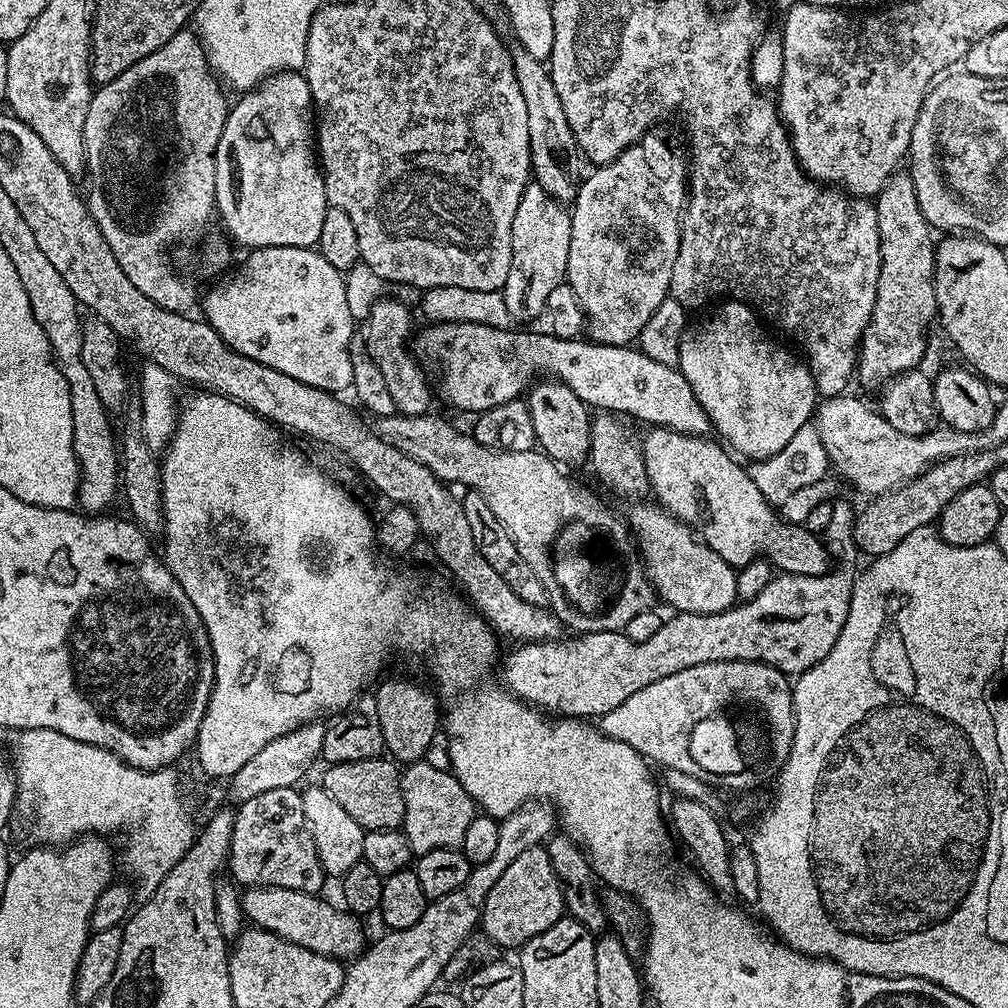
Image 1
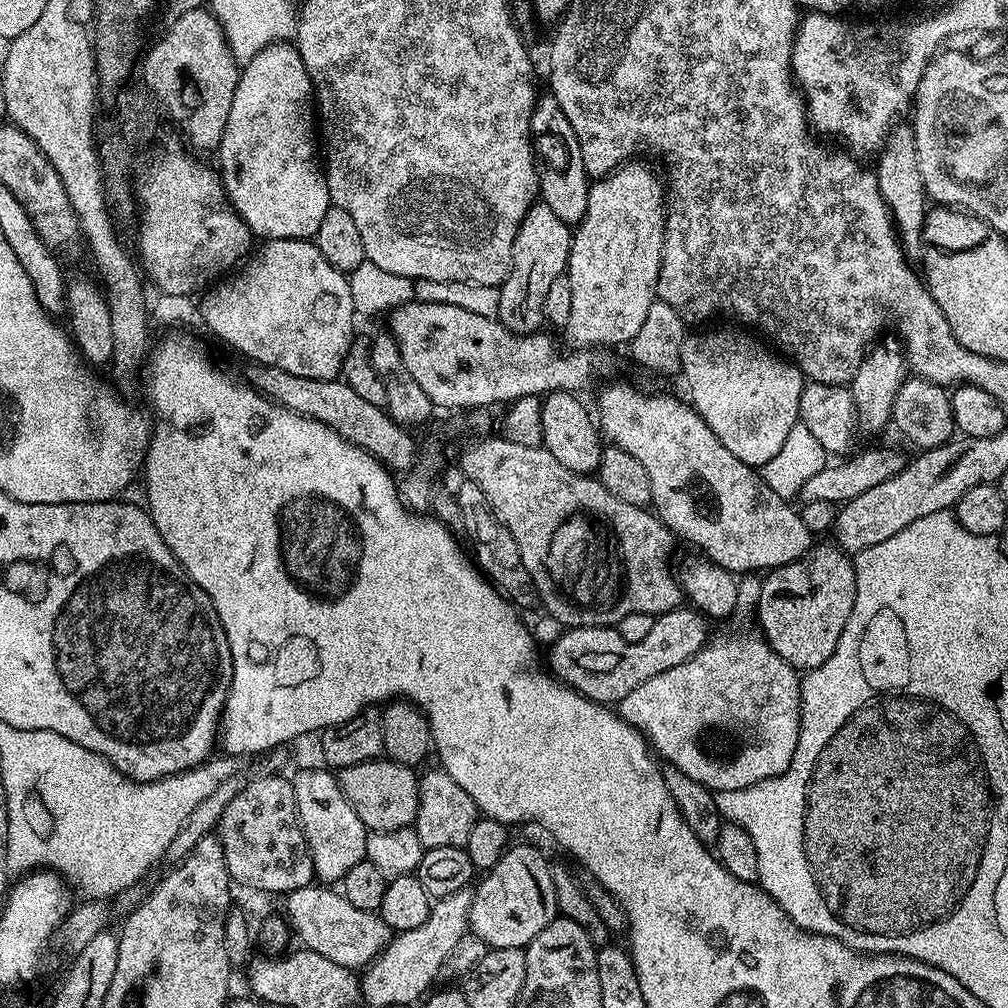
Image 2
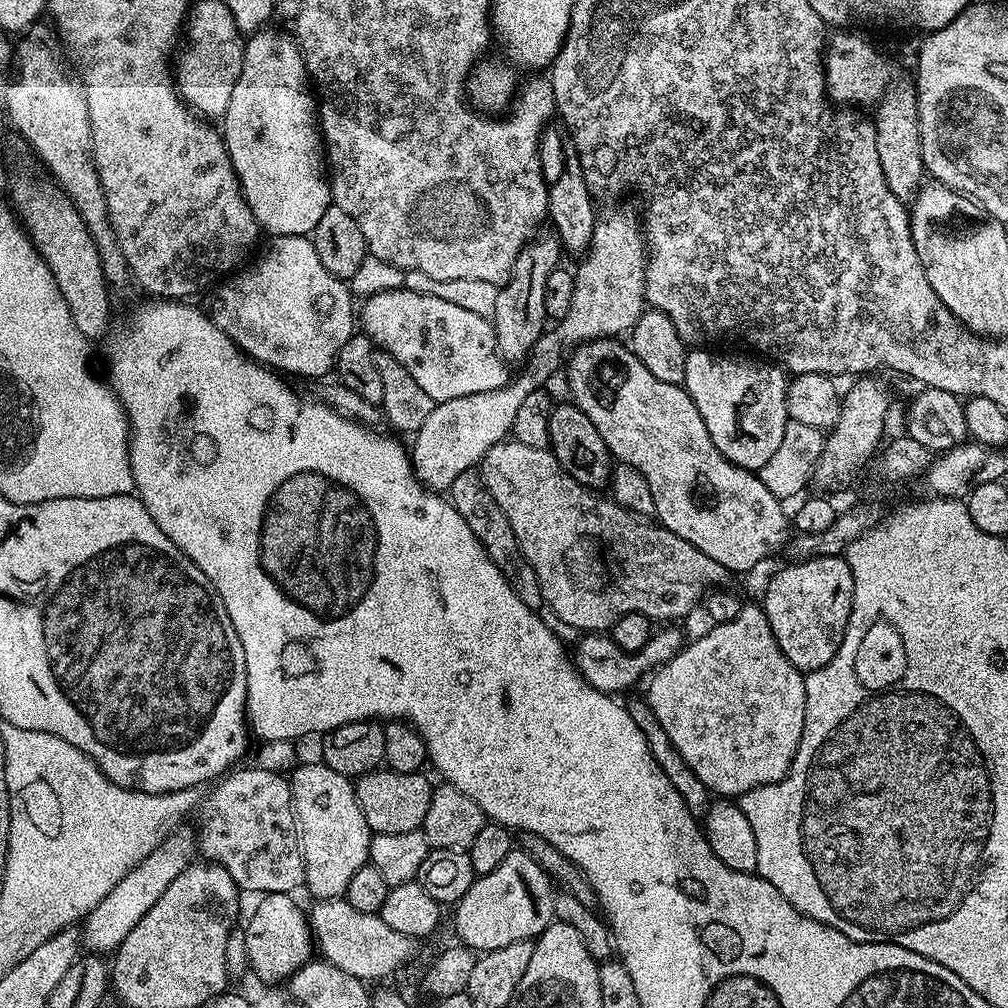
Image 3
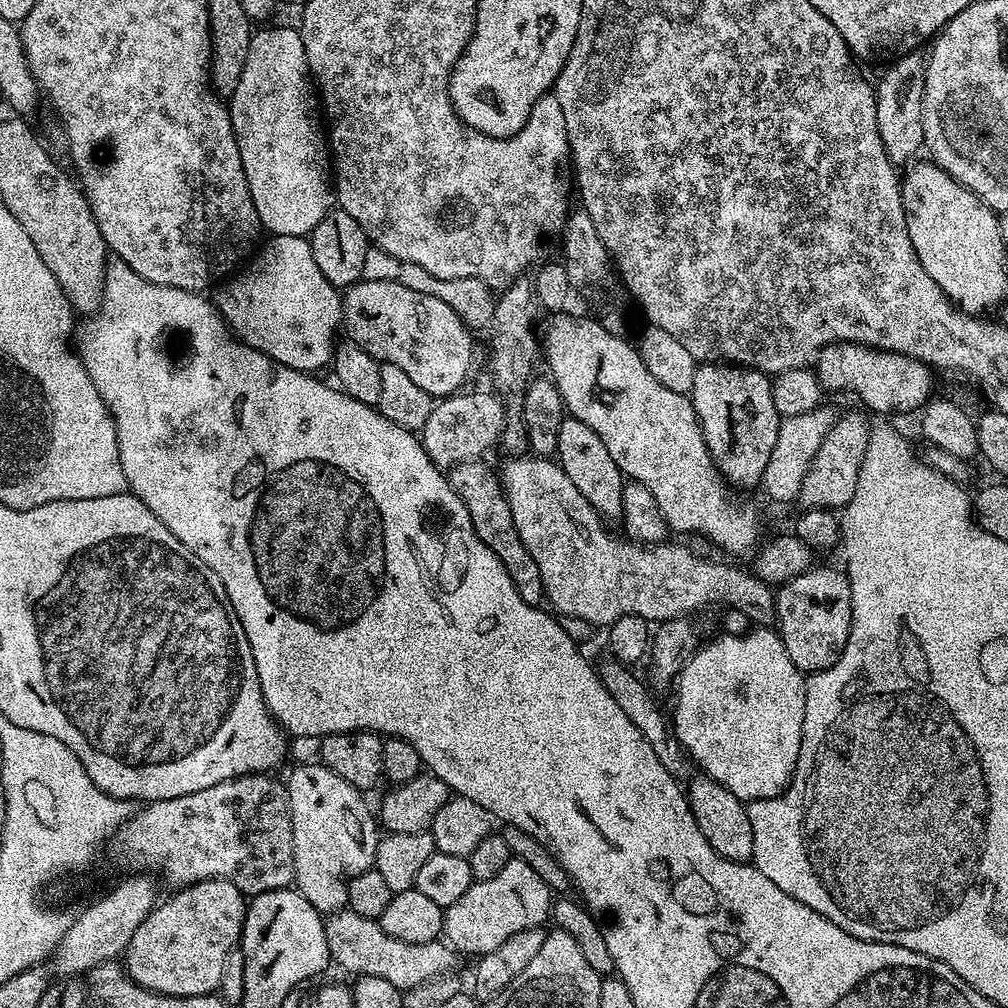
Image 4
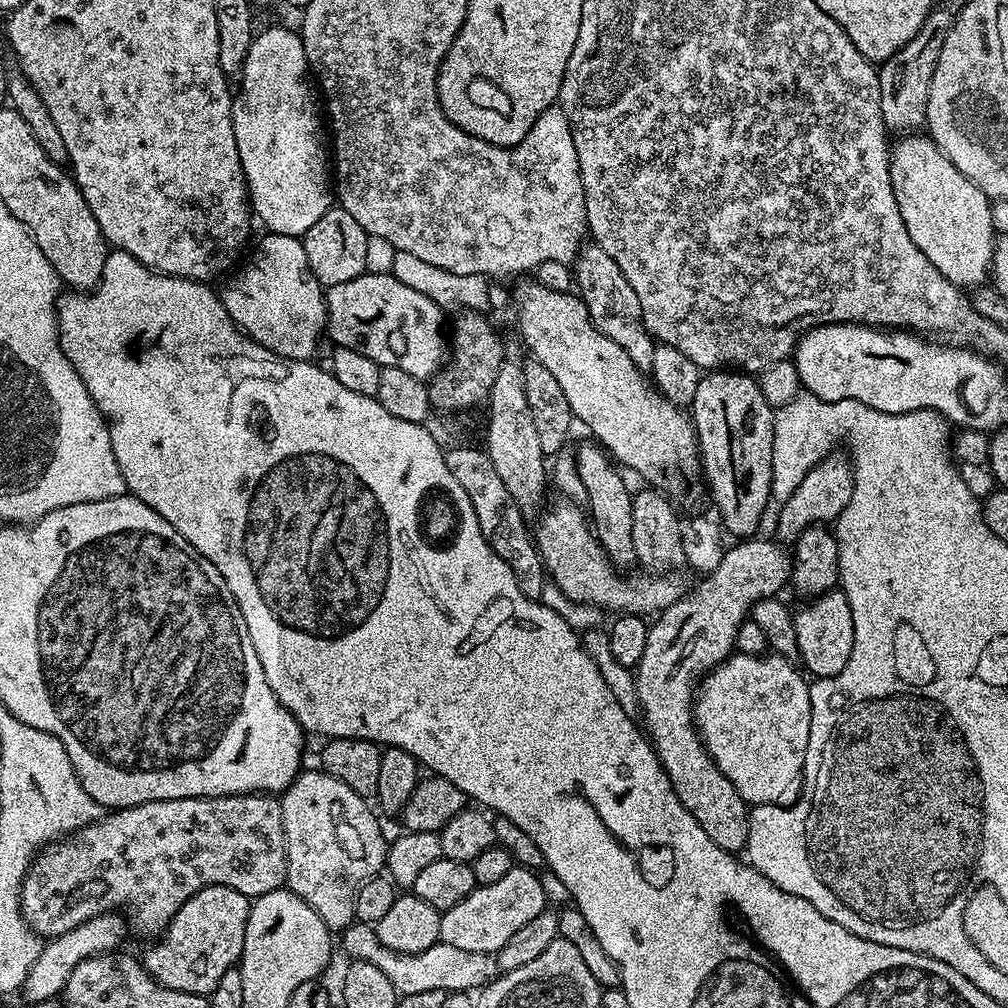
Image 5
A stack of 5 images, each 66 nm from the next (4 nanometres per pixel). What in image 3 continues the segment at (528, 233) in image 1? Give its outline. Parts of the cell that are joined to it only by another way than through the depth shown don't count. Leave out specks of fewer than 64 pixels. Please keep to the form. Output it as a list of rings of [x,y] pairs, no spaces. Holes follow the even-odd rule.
[[[537,235],[529,240],[520,251],[506,283],[499,285],[497,302],[491,318],[492,328],[496,331],[496,348],[506,362],[523,362],[531,352],[534,342],[546,330],[546,315],[543,299],[545,297],[547,276],[558,268],[562,249],[555,235]]]

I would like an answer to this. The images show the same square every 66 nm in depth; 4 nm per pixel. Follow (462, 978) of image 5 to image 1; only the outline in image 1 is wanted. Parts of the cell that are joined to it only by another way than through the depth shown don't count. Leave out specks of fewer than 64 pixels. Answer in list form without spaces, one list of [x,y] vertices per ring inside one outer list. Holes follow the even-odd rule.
[[[252,886],[241,893],[241,903],[243,915],[249,921],[251,919],[255,927],[332,959],[350,960],[361,955],[368,940],[363,921],[355,913],[336,908],[315,893],[286,890],[285,887]]]

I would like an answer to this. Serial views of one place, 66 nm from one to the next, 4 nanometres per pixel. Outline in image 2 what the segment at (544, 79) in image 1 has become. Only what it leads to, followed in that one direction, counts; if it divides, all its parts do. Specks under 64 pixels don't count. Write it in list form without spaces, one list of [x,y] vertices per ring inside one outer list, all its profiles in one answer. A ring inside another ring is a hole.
[[[544,94],[537,99],[532,111],[532,135],[536,138],[544,135],[553,136],[560,143],[561,150],[568,155],[564,168],[548,168],[545,172],[543,169],[539,173],[538,196],[543,204],[550,206],[550,210],[554,210],[558,218],[562,218],[562,222],[566,222],[569,226],[576,226],[586,214],[590,177],[586,166],[582,166],[582,146],[578,146],[578,138],[569,120],[566,119],[566,114],[562,114],[562,106],[558,106],[558,98],[554,98],[551,94]]]

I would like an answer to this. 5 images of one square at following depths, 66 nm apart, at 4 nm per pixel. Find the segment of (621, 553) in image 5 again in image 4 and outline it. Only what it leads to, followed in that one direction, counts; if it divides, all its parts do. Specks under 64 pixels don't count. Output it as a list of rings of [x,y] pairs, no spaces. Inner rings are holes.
[[[566,418],[558,430],[558,446],[556,447],[555,459],[560,468],[574,482],[575,488],[594,506],[594,510],[605,521],[619,521],[624,515],[622,508],[622,490],[626,483],[624,473],[618,470],[614,458],[610,458],[610,450],[606,450],[606,445],[602,443],[602,438],[586,426],[586,422],[578,422],[571,418]]]

